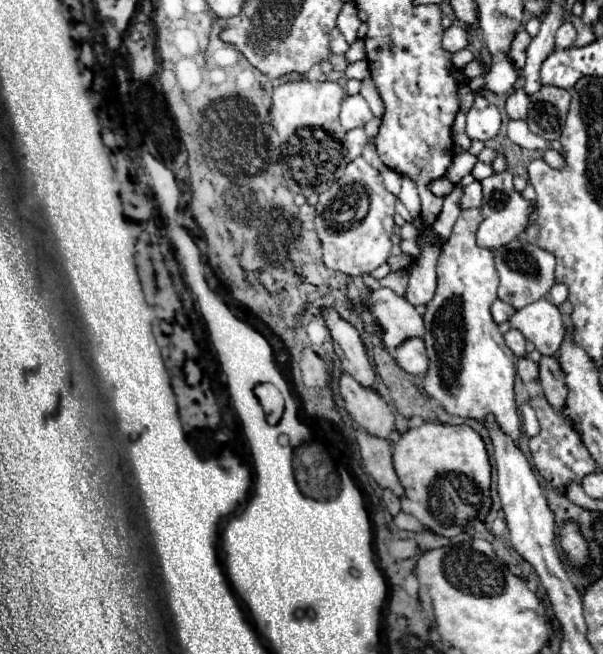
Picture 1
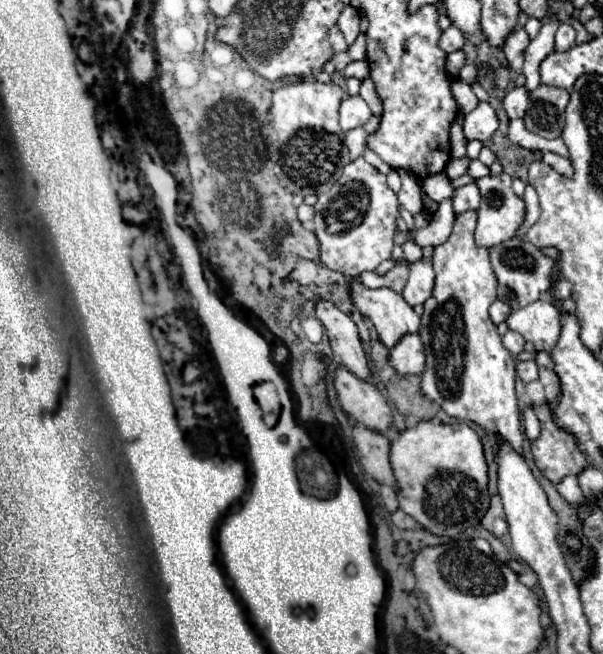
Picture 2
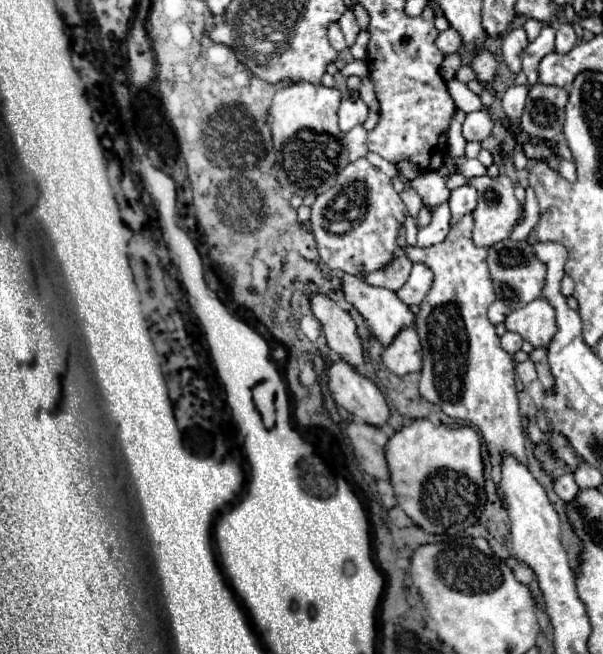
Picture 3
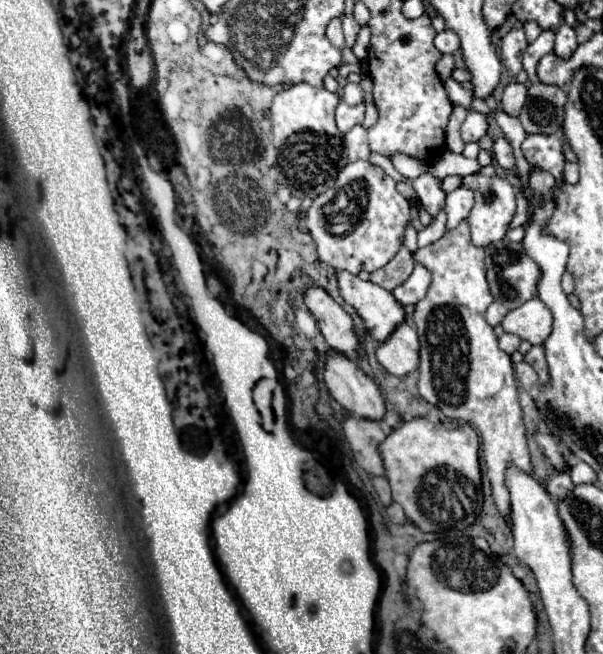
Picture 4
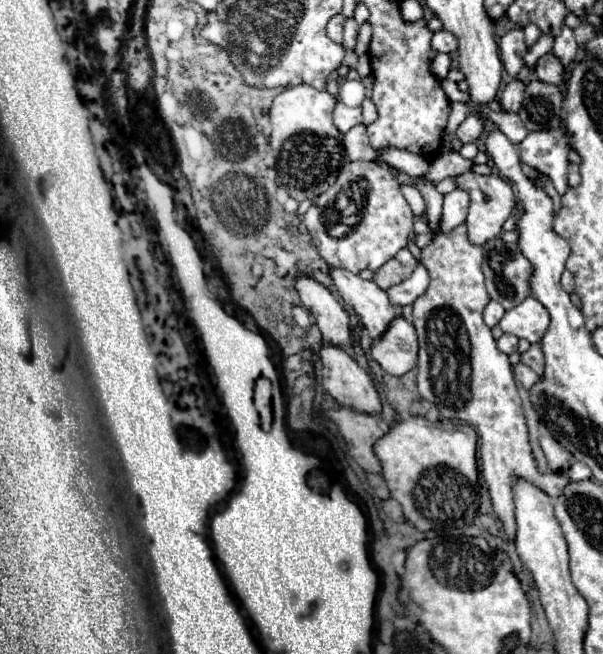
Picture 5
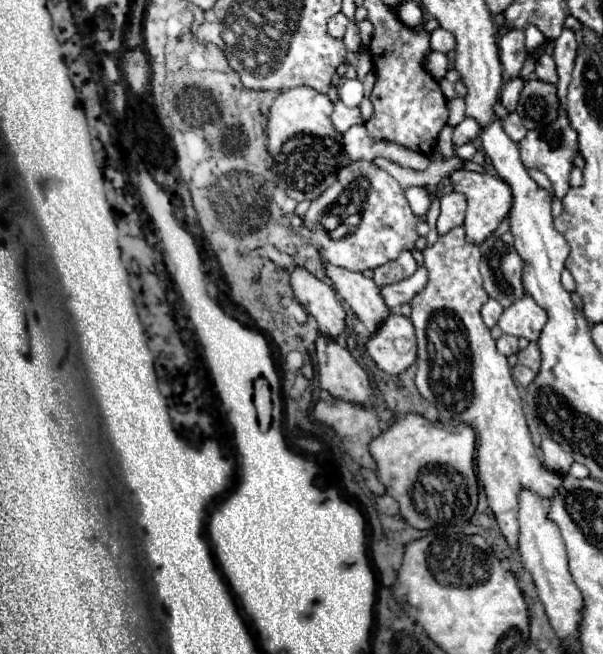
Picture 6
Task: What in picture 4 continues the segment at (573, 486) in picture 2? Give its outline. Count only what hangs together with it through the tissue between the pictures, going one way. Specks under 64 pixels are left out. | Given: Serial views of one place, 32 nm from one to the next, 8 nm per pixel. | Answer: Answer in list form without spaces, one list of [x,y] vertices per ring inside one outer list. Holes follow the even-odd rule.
[[[560,472],[560,474],[552,474],[548,476],[548,480],[544,482],[546,490],[550,496],[554,498],[560,498],[560,496],[566,496],[568,490],[572,490],[572,478],[566,474],[566,472]]]

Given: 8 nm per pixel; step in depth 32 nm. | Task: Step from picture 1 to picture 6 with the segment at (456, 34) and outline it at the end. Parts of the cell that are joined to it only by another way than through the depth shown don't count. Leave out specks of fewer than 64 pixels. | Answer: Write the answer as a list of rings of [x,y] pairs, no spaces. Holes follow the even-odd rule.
[[[436,28],[434,32],[430,32],[430,48],[432,50],[440,50],[440,52],[450,52],[452,44],[456,44],[456,40],[452,40],[452,34],[444,28]]]

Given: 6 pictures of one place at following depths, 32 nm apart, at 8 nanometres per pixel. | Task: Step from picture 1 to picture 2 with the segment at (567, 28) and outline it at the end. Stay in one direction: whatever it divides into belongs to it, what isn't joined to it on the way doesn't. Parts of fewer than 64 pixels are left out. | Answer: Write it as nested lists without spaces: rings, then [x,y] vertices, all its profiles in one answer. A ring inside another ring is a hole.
[[[560,24],[556,32],[556,52],[566,52],[576,44],[576,32],[570,24]]]

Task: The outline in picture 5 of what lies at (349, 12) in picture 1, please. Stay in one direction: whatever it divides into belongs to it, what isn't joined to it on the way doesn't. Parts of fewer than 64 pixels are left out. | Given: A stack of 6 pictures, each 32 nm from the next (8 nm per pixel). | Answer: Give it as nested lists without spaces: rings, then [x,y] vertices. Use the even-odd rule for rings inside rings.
[[[348,18],[344,26],[344,48],[354,50],[356,48],[356,36],[358,36],[358,22]]]

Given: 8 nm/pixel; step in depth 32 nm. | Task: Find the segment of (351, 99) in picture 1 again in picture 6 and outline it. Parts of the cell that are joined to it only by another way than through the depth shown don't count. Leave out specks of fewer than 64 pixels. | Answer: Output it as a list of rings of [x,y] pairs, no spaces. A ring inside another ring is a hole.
[[[340,100],[334,104],[334,112],[332,112],[332,126],[342,134],[346,132],[350,126],[354,124],[364,124],[362,120],[362,114],[360,114],[360,108],[348,108],[344,106]]]

